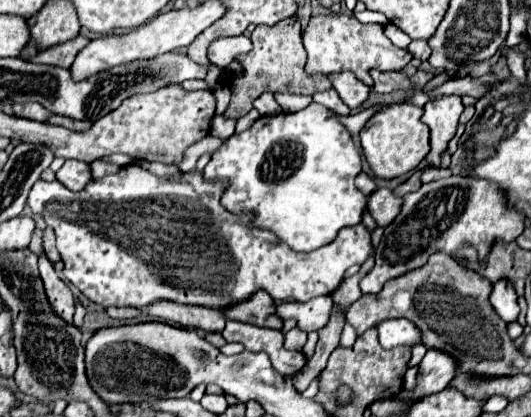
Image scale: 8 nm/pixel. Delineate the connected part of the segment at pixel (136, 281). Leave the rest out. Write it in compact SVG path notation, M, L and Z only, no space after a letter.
M128 165L116 175L92 179L78 193L66 189L60 181L48 183L38 179L30 189L28 205L54 229L56 247L66 265L66 279L102 307L130 305L144 309L152 301L168 299L222 309L244 301L258 289L268 291L276 301L310 301L318 295L330 295L340 285L348 267L362 265L374 253L370 231L362 223L340 229L332 243L316 251L296 253L276 241L272 233L252 229L244 217L232 217L232 213L224 211L220 205L222 191L224 185L204 181L196 169L180 177L158 177L136 165Z

